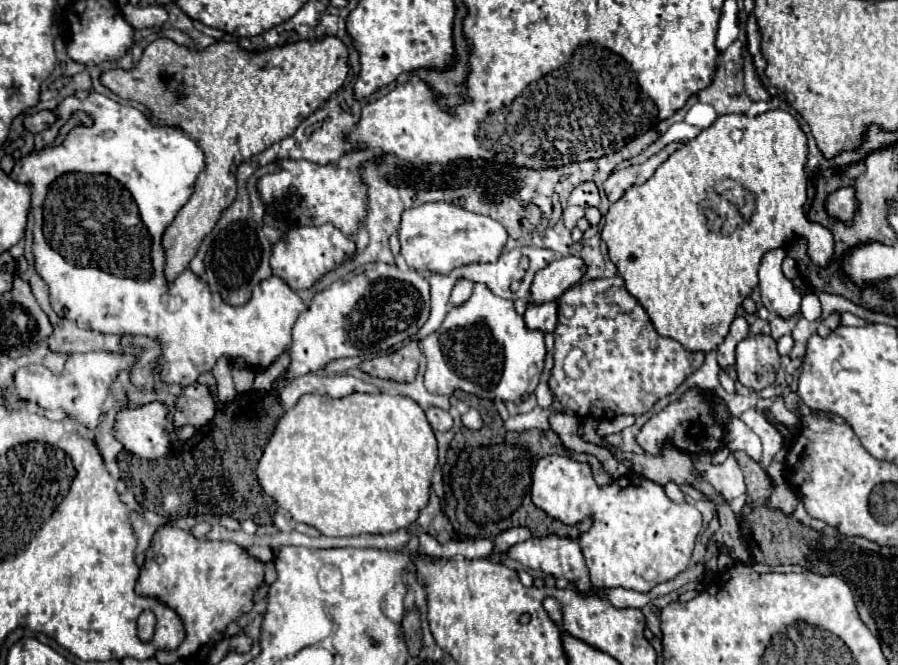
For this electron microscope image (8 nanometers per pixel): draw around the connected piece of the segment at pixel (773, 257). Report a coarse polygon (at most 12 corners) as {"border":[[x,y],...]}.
{"border":[[770,250],[760,264],[762,304],[780,318],[800,312],[802,292],[782,274],[786,254]]}

